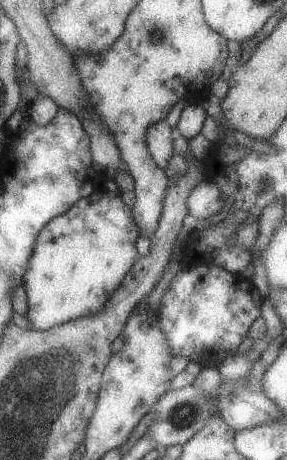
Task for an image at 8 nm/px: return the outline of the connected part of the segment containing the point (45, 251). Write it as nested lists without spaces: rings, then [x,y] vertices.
[[[107,190],[92,193],[79,199],[62,215],[51,219],[37,235],[33,254],[22,274],[22,283],[26,292],[26,313],[24,315],[28,329],[45,332],[54,326],[75,322],[79,319],[94,318],[112,303],[116,291],[123,285],[132,266],[141,259],[136,250],[136,241],[140,236],[139,227],[132,210],[124,204],[119,191]]]

